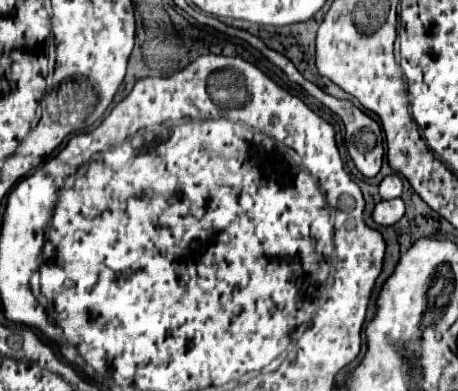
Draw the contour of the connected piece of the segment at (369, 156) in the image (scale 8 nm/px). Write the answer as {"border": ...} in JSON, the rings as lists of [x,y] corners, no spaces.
{"border":[[[257,40],[257,46],[259,46],[259,50],[263,52],[263,56],[269,58],[269,62],[273,62],[277,68],[281,68],[281,70],[287,74],[287,78],[289,78],[291,82],[295,82],[295,84],[299,84],[301,88],[305,88],[315,100],[319,100],[325,108],[329,108],[331,112],[335,112],[335,114],[343,120],[343,126],[345,126],[345,148],[347,148],[347,152],[349,152],[349,156],[351,156],[351,160],[353,160],[353,164],[355,164],[355,168],[357,168],[363,176],[367,176],[367,178],[377,176],[377,172],[381,170],[381,160],[383,160],[383,134],[381,134],[381,126],[379,126],[373,118],[369,118],[367,114],[363,114],[359,108],[355,108],[349,100],[337,100],[337,98],[325,94],[319,86],[315,86],[315,84],[311,84],[309,80],[305,80],[305,78],[297,72],[297,68],[295,68],[283,54],[269,50],[267,46],[263,46],[261,40]]]}

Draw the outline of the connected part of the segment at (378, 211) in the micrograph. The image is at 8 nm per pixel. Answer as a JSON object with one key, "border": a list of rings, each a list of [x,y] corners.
{"border":[[[395,198],[395,200],[381,200],[373,208],[371,218],[379,226],[393,226],[395,222],[401,220],[403,214],[405,214],[405,204],[401,198]]]}

